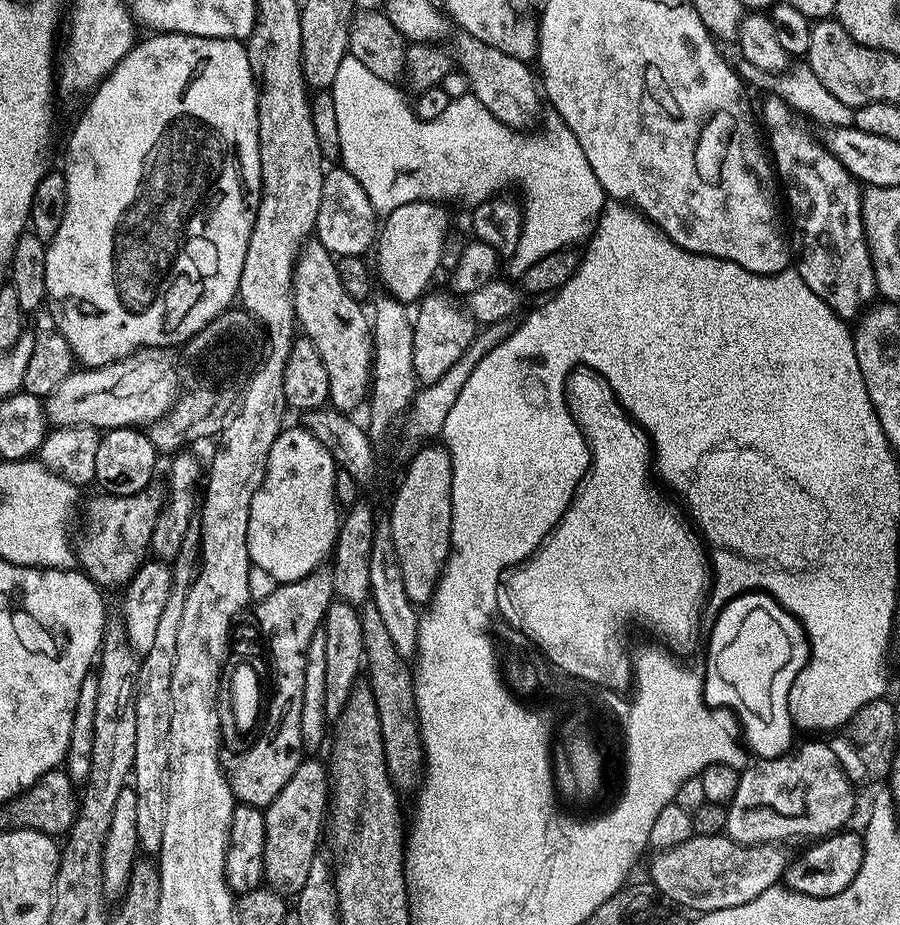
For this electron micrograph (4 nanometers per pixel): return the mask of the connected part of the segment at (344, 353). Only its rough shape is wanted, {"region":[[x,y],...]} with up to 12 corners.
{"region":[[320,242],[292,270],[294,315],[327,363],[331,407],[355,413],[370,320]]}

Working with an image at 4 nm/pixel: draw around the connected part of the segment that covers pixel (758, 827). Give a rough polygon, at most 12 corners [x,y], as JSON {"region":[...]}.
{"region":[[816,739],[741,771],[726,835],[820,834],[857,799]]}

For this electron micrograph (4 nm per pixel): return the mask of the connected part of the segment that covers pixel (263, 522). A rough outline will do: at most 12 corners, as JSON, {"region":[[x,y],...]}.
{"region":[[303,426],[270,446],[248,556],[272,582],[338,539],[333,453]]}

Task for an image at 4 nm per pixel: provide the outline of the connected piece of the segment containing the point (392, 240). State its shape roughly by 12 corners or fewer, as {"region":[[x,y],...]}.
{"region":[[436,202],[387,213],[374,245],[385,293],[405,306],[440,268],[448,216]]}

